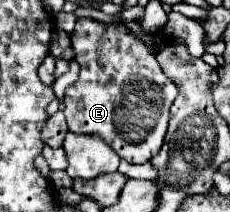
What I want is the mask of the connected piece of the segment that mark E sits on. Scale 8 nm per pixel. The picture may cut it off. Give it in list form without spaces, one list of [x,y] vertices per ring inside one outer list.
[[[80,17],[72,33],[72,47],[80,63],[80,77],[66,89],[64,115],[72,133],[102,137],[122,159],[130,163],[150,161],[162,147],[170,105],[178,87],[162,71],[150,47],[136,39],[124,23],[100,23]]]

